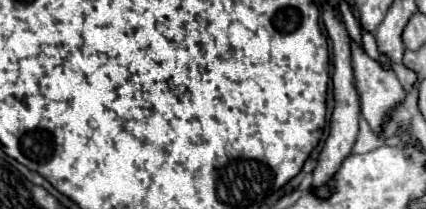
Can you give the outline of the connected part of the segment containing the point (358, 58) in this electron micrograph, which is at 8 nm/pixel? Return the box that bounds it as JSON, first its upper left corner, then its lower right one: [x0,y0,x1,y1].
[350,39,404,133]

